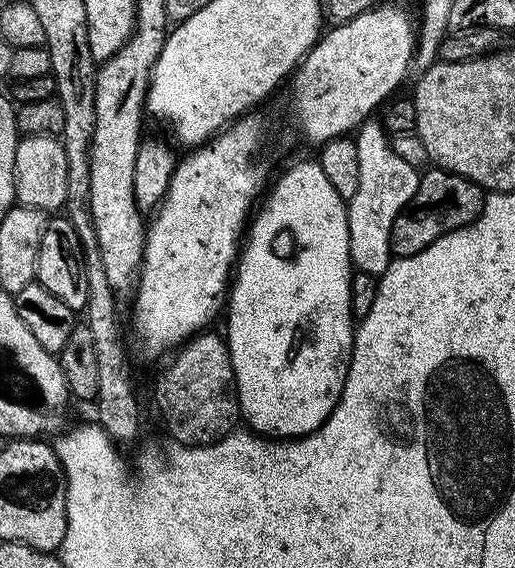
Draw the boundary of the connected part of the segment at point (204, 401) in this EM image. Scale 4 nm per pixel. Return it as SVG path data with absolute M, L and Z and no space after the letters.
M202 331L184 342L172 354L173 362L165 373L157 377L157 409L177 445L210 445L234 432L242 420L229 342L222 334L209 332Z

